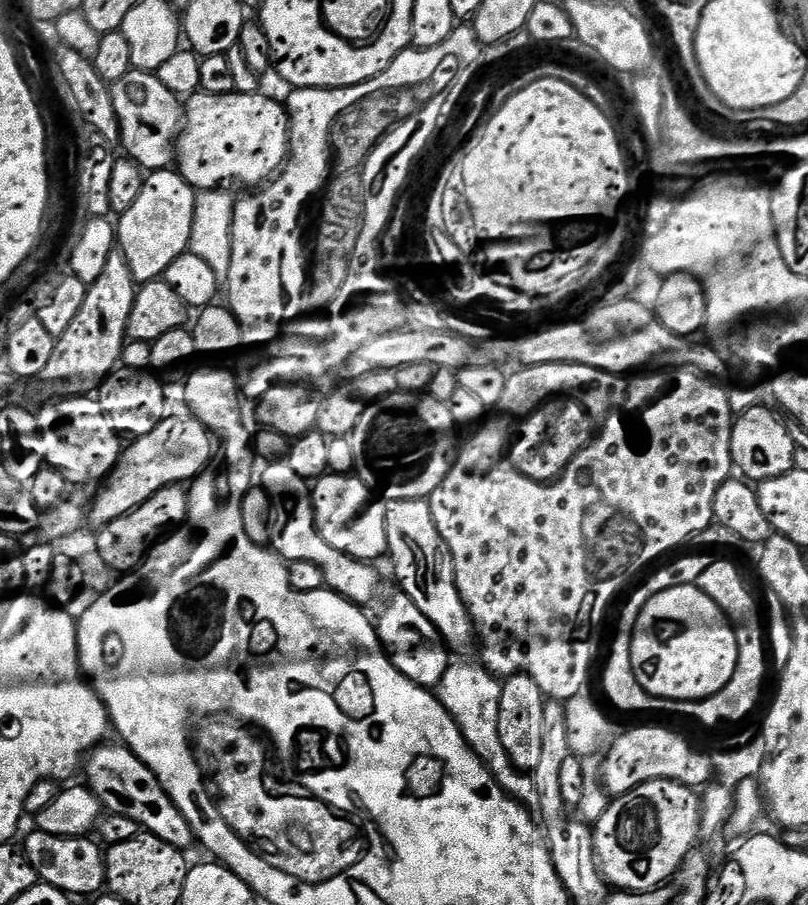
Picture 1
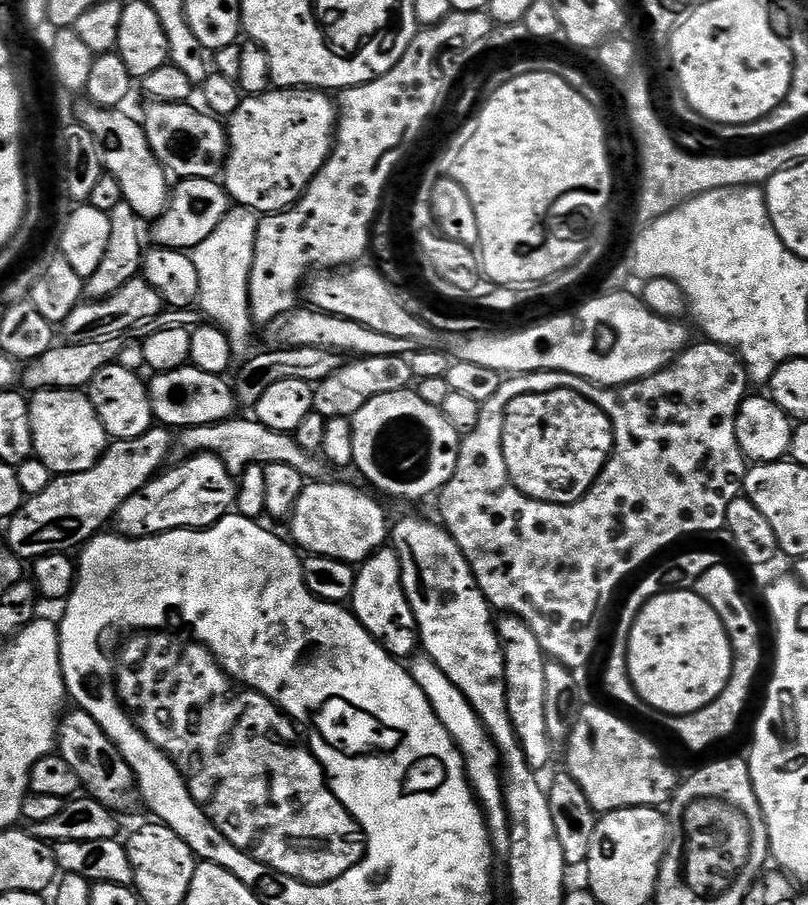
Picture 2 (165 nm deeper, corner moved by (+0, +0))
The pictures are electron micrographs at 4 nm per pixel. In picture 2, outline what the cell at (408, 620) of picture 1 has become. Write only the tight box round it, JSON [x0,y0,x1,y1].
[350,546,420,658]

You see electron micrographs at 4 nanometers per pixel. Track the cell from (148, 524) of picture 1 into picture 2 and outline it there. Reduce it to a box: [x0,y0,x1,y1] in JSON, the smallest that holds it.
[114,452,237,540]

